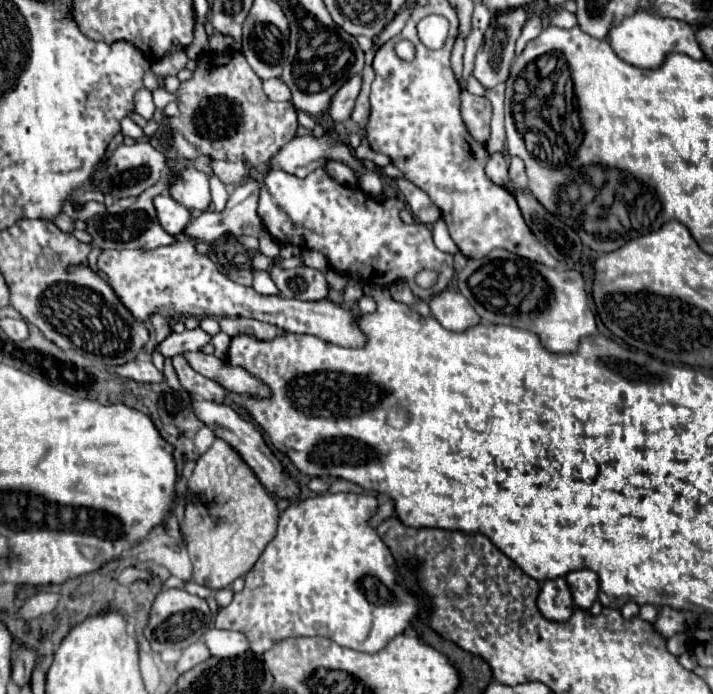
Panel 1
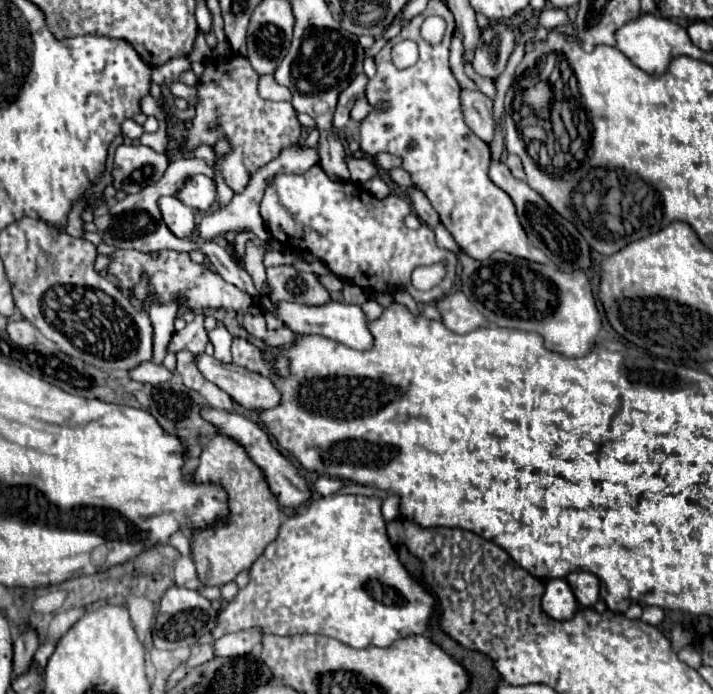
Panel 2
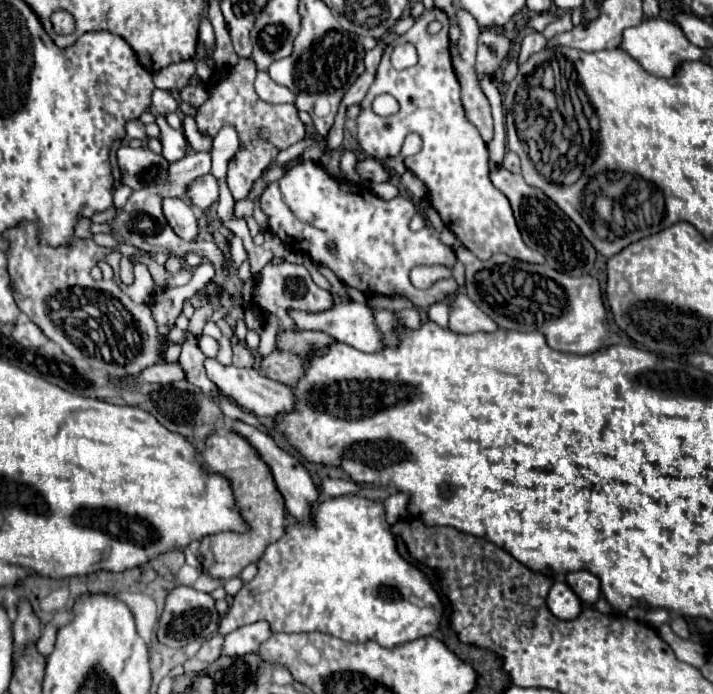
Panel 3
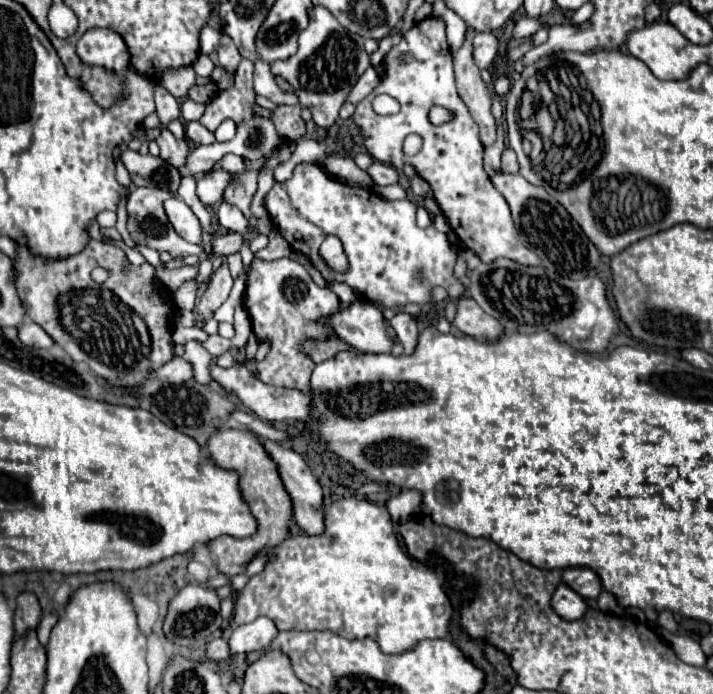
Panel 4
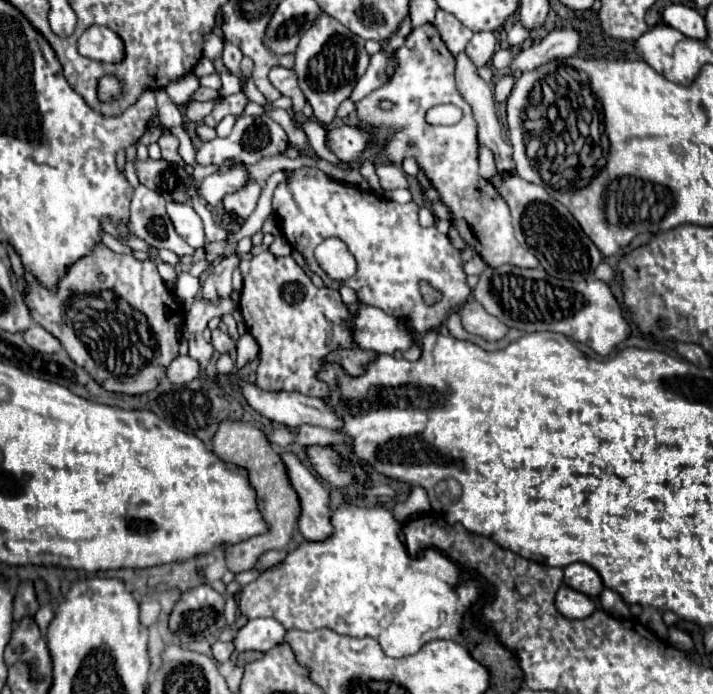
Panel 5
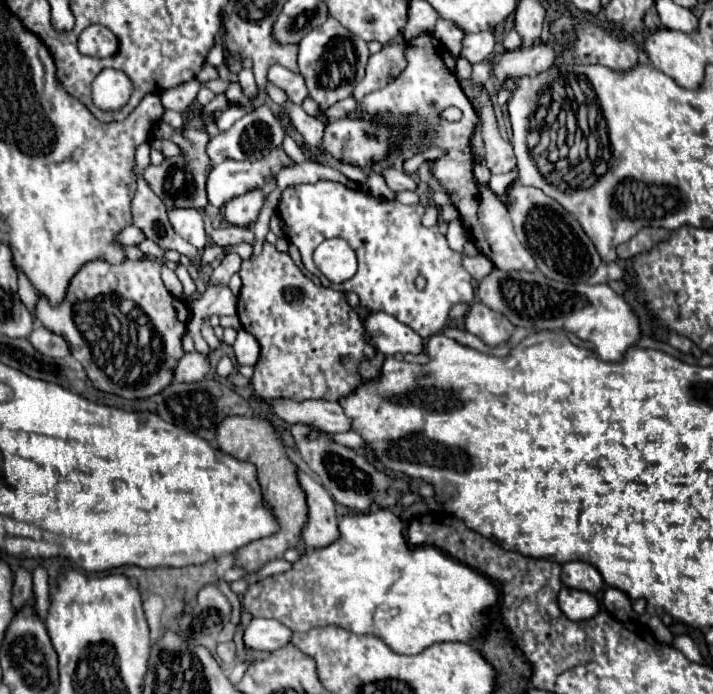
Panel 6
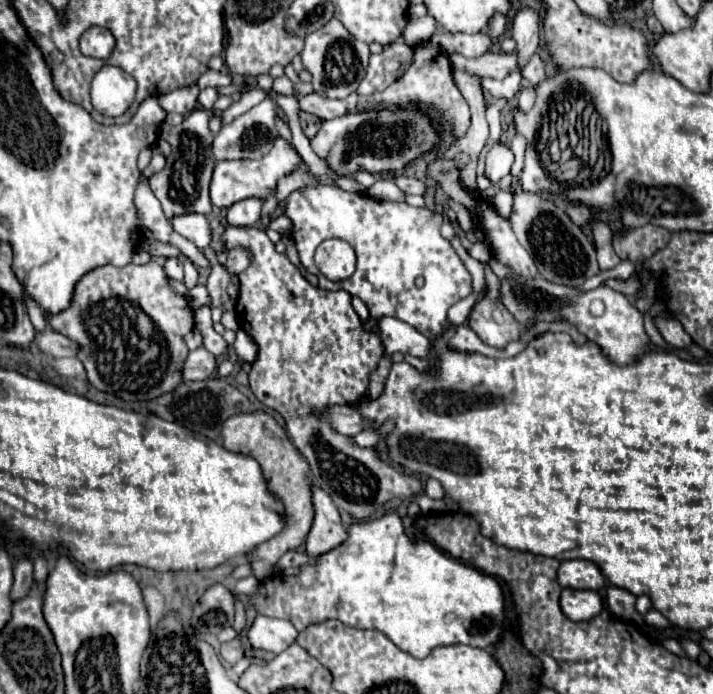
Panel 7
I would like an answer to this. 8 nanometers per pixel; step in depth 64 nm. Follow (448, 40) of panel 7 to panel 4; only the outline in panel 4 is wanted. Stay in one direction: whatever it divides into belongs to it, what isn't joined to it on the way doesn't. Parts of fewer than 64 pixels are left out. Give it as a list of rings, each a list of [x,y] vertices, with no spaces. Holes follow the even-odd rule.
[[[478,32],[474,36],[474,60],[480,70],[490,70],[500,50],[500,42],[492,32]]]

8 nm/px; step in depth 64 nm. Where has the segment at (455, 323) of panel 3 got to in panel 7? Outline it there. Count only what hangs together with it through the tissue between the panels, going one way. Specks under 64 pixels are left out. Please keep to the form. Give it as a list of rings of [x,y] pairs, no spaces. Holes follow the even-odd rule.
[[[490,294],[488,298],[482,298],[474,304],[470,316],[468,316],[468,326],[480,336],[480,340],[488,346],[502,348],[512,340],[518,340],[520,332],[526,328],[524,324],[516,322],[506,308],[494,300]]]

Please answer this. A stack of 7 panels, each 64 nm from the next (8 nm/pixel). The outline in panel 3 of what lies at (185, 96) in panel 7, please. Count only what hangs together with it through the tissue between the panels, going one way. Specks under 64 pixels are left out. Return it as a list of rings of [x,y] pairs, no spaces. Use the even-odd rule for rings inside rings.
[[[182,60],[176,64],[170,64],[158,72],[154,72],[154,84],[156,88],[178,92],[182,86],[188,84],[188,78],[194,74],[194,62]]]

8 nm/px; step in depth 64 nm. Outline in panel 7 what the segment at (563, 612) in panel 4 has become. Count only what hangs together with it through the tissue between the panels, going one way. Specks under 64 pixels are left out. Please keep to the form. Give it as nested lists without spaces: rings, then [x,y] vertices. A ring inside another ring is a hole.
[[[564,588],[560,596],[560,608],[570,620],[582,622],[600,614],[602,598],[598,592],[592,592],[592,590]]]

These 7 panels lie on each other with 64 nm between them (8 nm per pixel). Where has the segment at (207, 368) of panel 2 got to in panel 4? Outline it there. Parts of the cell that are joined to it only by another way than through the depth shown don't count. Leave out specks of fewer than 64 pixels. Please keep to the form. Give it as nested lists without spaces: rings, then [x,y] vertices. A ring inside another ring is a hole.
[[[218,364],[210,366],[210,376],[216,380],[226,392],[236,394],[236,398],[250,408],[260,420],[270,420],[270,422],[304,422],[310,412],[310,398],[302,394],[300,390],[290,390],[290,388],[280,388],[280,386],[270,386],[264,384],[254,372],[250,372],[246,366],[232,366],[232,368],[222,368]]]

